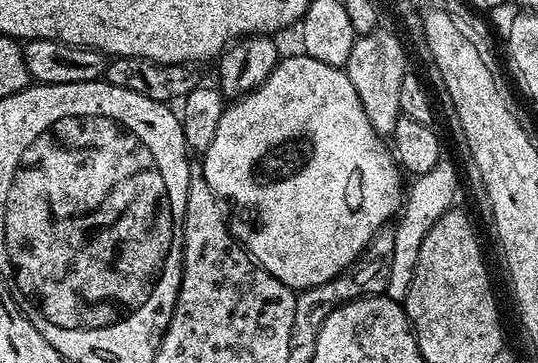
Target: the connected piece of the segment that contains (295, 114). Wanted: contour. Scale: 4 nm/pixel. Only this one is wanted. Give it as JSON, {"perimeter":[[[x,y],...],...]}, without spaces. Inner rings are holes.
{"perimeter":[[[296,52],[292,58],[280,57],[279,63],[273,68],[265,84],[257,87],[252,94],[234,99],[224,109],[221,124],[217,124],[217,132],[213,136],[213,144],[209,144],[209,148],[202,151],[201,177],[207,181],[209,188],[213,188],[213,192],[219,195],[220,199],[227,201],[228,198],[252,222],[252,226],[247,230],[247,242],[245,241],[251,257],[274,278],[281,280],[281,284],[298,292],[333,280],[333,276],[337,276],[346,266],[353,264],[360,252],[371,243],[373,236],[400,213],[405,197],[405,178],[388,143],[386,146],[383,142],[386,141],[375,131],[373,124],[369,124],[369,116],[365,116],[365,108],[361,108],[357,88],[353,88],[346,69],[321,64],[321,60],[313,60],[308,54]]]}

